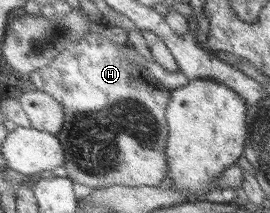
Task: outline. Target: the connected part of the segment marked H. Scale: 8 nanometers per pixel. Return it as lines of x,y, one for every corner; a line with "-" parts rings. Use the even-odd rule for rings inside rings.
88,32
86,36
82,36
80,42
76,42
68,46
68,48
65,48
54,59
54,62
52,62
50,66
30,75
31,80
38,91
50,94
53,98
56,98
65,109
66,123
59,137
61,138
62,145
65,146
66,157
68,157
65,165
68,177
93,189
103,189
114,185
125,187
157,187
169,174
169,162
168,158
165,156
168,144
168,118
165,117
165,113
168,111
172,91
166,88
160,90
156,84
150,84
150,80
146,78
150,74
148,74
147,70
142,65
136,64
136,61
132,60
124,52
122,46
122,44
110,40
108,37
104,36
104,34

